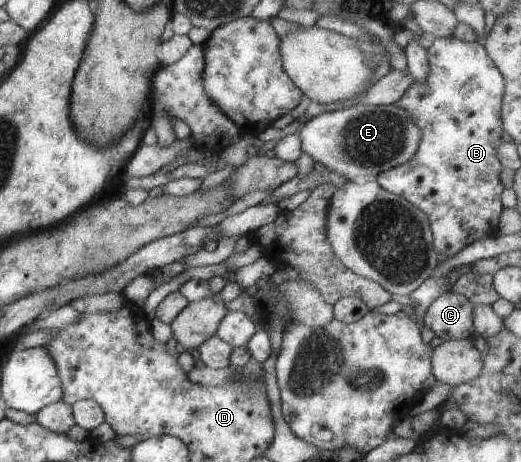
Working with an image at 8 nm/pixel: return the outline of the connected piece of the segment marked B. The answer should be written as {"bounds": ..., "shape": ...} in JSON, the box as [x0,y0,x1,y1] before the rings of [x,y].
{"bounds":[376,36,505,258],"shape":[[[453,36],[433,38],[426,49],[426,57],[429,74],[421,83],[413,81],[395,102],[395,106],[411,114],[415,126],[421,130],[417,150],[407,162],[377,174],[376,181],[383,190],[403,198],[425,214],[429,220],[435,252],[449,258],[472,242],[497,234],[497,218],[502,209],[499,194],[504,189],[498,179],[502,166],[497,148],[502,143],[500,106],[505,83],[501,72],[489,60],[483,45],[475,41],[463,42]]]}

